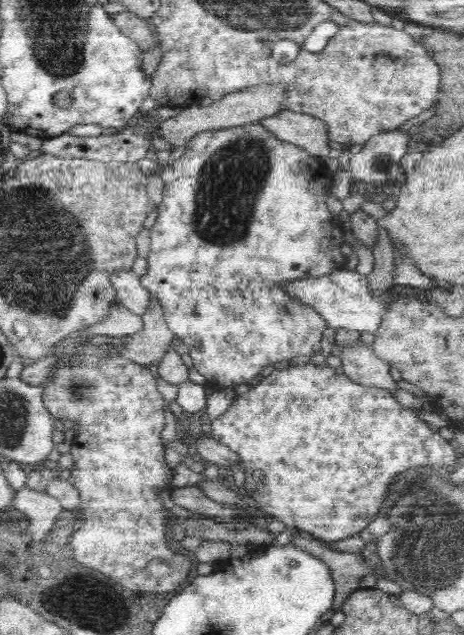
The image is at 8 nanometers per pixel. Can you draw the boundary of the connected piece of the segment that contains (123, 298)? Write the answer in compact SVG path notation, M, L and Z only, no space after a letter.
M131 269L112 272L109 277L112 288L117 291L117 301L130 313L142 317L152 301L150 292L141 284L140 276Z

